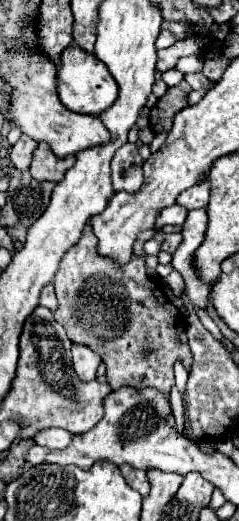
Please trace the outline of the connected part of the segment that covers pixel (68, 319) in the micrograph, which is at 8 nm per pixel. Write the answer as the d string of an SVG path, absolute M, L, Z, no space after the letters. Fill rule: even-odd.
M86 224L80 242L66 252L54 276L58 298L54 320L64 326L70 342L84 344L102 358L112 390L122 386L138 390L156 388L170 400L174 364L182 362L188 372L192 366L186 320L164 294L160 282L146 274L144 256L132 254L128 264L112 264L112 260L100 256L96 248L98 240L90 224ZM144 348L152 348L152 356L144 356Z

